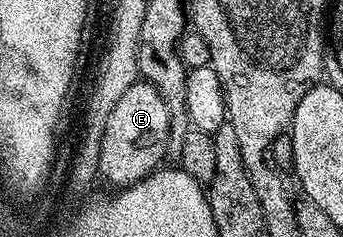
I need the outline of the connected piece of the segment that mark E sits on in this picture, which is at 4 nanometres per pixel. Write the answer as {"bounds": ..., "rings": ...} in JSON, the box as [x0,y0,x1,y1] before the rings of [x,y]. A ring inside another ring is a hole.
{"bounds":[98,80,172,188],"rings":[[[139,80],[120,96],[116,108],[106,121],[106,131],[100,140],[98,173],[101,181],[111,182],[114,188],[125,188],[147,178],[163,165],[166,145],[170,142],[172,111],[164,96],[151,82]]]}

